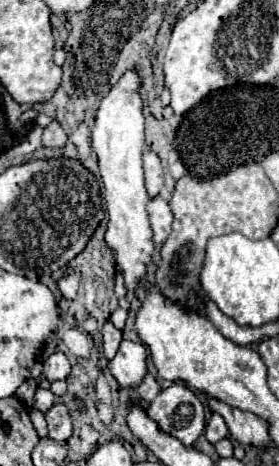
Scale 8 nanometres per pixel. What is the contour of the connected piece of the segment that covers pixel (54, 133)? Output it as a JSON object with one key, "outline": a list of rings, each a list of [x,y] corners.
{"outline":[[[52,120],[46,128],[44,128],[44,134],[42,134],[42,144],[48,146],[48,148],[64,148],[68,142],[66,138],[66,132],[62,128],[60,122]]]}

